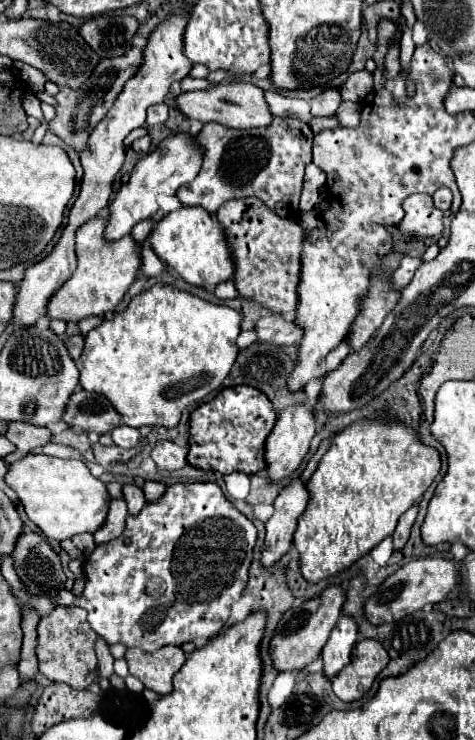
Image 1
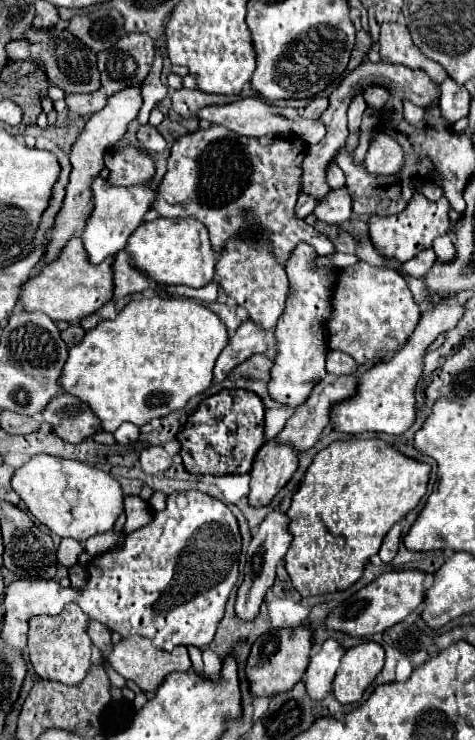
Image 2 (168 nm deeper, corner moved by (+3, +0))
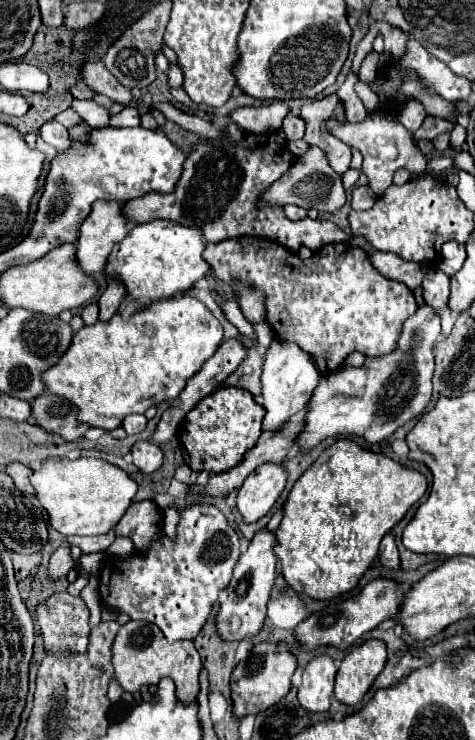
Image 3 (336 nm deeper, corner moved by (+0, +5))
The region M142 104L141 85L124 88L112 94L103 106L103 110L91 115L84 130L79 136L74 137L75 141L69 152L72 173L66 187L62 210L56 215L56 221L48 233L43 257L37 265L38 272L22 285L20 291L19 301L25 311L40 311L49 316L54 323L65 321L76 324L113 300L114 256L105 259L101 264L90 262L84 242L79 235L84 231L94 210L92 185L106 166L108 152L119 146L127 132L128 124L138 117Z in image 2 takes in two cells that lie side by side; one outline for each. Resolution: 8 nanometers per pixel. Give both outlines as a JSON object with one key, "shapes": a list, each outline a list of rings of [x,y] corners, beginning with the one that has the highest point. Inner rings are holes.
{"shapes":[[[[141,85],[124,88],[112,94],[108,98],[106,105],[103,106],[103,110],[91,115],[90,120],[84,126],[84,130],[80,132],[79,136],[74,137],[75,141],[72,144],[72,150],[69,152],[72,173],[66,187],[62,210],[56,215],[56,221],[48,233],[43,257],[37,265],[38,269],[54,262],[60,256],[68,240],[84,231],[94,210],[92,185],[99,177],[101,170],[106,166],[105,161],[108,152],[112,148],[119,146],[120,141],[127,132],[128,124],[138,117],[142,104]]],[[[75,236],[68,240],[60,256],[47,266],[38,269],[33,278],[22,285],[19,301],[27,312],[41,312],[49,316],[54,323],[61,321],[76,324],[87,316],[98,312],[113,300],[114,273],[112,264],[114,256],[102,261],[101,264],[90,262],[84,242]]]]}

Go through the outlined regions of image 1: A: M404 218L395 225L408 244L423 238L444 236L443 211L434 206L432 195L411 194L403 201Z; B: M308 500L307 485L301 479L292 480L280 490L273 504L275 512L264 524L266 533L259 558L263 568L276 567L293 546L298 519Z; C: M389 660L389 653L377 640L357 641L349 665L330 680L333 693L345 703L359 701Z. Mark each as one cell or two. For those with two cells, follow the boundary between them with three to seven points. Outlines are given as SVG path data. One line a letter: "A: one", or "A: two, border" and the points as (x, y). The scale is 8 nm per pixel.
A: one
B: one
C: one

